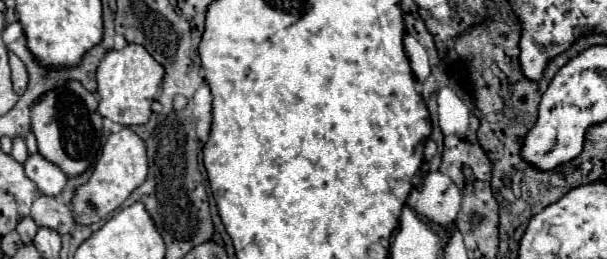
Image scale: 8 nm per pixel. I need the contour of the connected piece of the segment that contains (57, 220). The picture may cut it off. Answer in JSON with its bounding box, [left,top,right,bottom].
[31,194,75,234]

